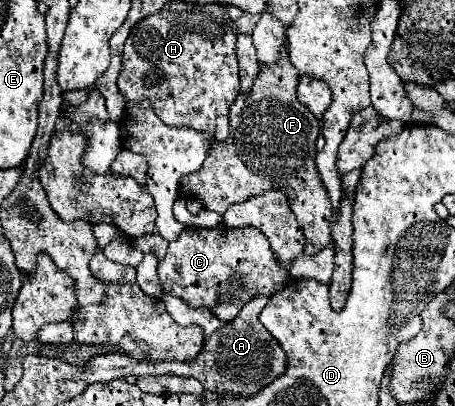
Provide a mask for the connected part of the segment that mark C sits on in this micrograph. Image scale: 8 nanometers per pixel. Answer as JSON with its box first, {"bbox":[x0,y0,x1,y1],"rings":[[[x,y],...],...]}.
{"bbox":[159,224,289,322],"rings":[[[219,224],[211,230],[185,228],[183,234],[169,244],[165,258],[159,262],[159,280],[161,280],[163,292],[181,298],[183,302],[187,302],[187,306],[207,306],[207,310],[211,310],[215,318],[223,318],[223,322],[231,322],[245,302],[257,296],[275,294],[277,288],[285,286],[287,278],[289,278],[287,272],[283,272],[273,258],[267,236],[259,228],[251,228],[251,226],[227,228],[225,224]]]}

